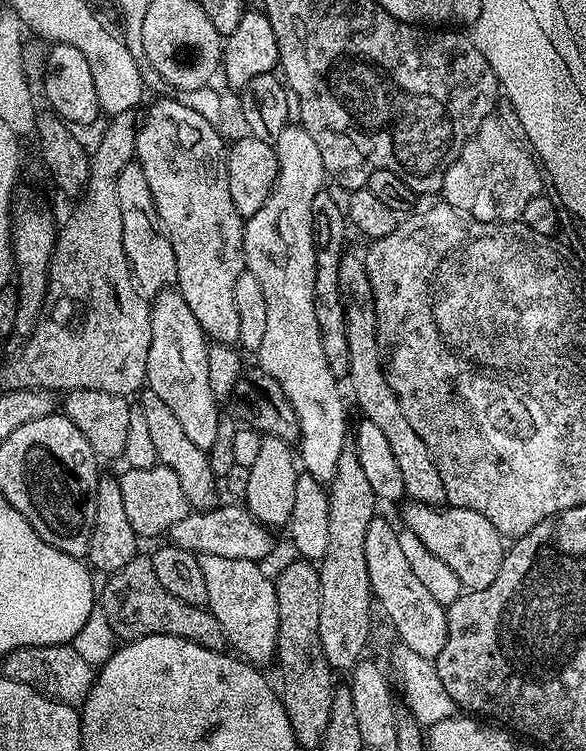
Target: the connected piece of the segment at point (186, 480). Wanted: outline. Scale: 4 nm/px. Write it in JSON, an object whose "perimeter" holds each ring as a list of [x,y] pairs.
{"perimeter":[[[144,390],[139,393],[138,406],[146,417],[149,433],[154,441],[156,459],[170,470],[174,470],[178,482],[182,485],[182,494],[186,494],[189,509],[207,510],[217,507],[216,484],[218,484],[218,478],[208,461],[208,452],[190,442],[189,435],[185,433],[185,428],[175,418],[173,411],[152,391]]]}

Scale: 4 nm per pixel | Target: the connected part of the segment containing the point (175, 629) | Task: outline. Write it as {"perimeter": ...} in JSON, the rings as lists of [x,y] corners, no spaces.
{"perimeter":[[[136,555],[122,566],[122,570],[111,573],[105,580],[108,581],[104,589],[101,587],[98,592],[98,606],[121,641],[141,640],[147,636],[177,636],[215,652],[224,652],[229,647],[218,618],[214,618],[207,607],[190,606],[190,602],[174,598],[174,594],[162,587],[162,582],[158,582],[154,574],[151,555]]]}

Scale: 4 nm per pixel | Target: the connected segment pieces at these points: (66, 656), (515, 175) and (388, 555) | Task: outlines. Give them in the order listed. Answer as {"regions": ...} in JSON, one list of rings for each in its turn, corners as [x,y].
{"regions":[[[[55,644],[54,646],[22,646],[2,657],[2,674],[14,682],[22,682],[30,686],[38,694],[50,698],[54,702],[62,702],[66,706],[79,709],[86,702],[92,684],[96,680],[97,669],[86,658],[78,655],[78,650],[71,644]]],[[[498,118],[486,119],[478,126],[466,146],[462,146],[456,161],[446,170],[443,203],[475,220],[516,222],[523,217],[528,203],[541,195],[542,168],[533,153],[508,132],[511,131]]],[[[376,514],[367,527],[365,542],[366,568],[369,570],[369,586],[375,603],[392,619],[392,628],[400,635],[399,643],[405,648],[414,650],[414,654],[422,654],[422,658],[435,661],[438,654],[442,654],[442,646],[446,646],[446,622],[448,614],[445,605],[436,601],[430,590],[414,574],[410,562],[402,551],[400,532],[388,520],[383,520],[382,515]]]]}

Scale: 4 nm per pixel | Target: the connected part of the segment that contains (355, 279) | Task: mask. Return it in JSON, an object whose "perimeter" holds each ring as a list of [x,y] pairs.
{"perimeter":[[[345,251],[338,266],[338,282],[340,297],[344,300],[344,317],[348,320],[346,343],[350,345],[350,366],[347,383],[352,383],[352,396],[361,408],[363,419],[374,422],[382,434],[386,434],[386,442],[390,442],[390,450],[402,470],[404,495],[408,500],[420,500],[424,504],[443,505],[446,501],[446,486],[442,486],[442,474],[438,474],[438,466],[422,438],[410,426],[406,414],[402,414],[402,406],[390,390],[388,376],[380,363],[378,350],[378,334],[376,333],[376,307],[374,294],[370,286],[368,271],[364,265],[364,257],[358,251]]]}

